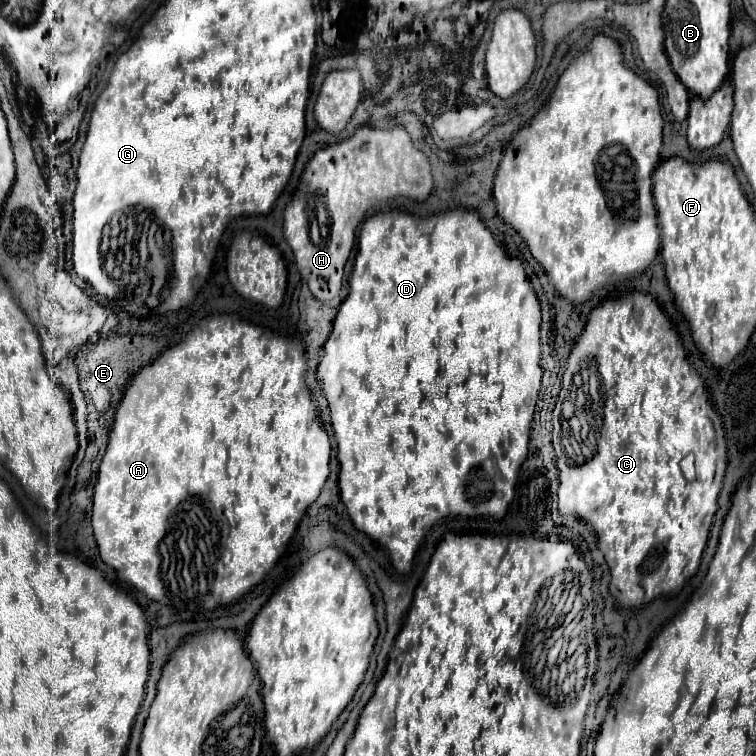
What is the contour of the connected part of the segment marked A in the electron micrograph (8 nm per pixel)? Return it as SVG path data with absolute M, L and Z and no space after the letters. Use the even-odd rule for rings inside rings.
M216 314L200 320L182 342L170 346L156 360L136 372L124 390L122 402L116 408L114 424L108 436L108 448L98 468L98 480L92 498L92 530L100 556L108 566L120 572L120 578L124 582L142 590L148 598L168 604L176 610L212 610L216 606L232 604L266 576L266 572L284 552L308 506L320 496L322 486L330 474L330 440L310 398L310 390L306 386L306 370L308 358L298 336L292 338L286 334L266 332L260 326L238 320L234 316Z

